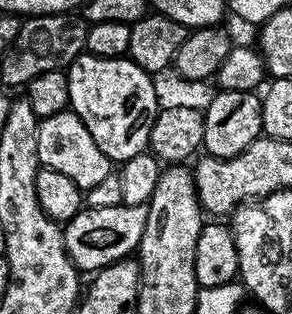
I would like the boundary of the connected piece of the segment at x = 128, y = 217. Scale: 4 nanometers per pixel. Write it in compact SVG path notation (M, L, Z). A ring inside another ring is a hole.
M123 203L109 207L85 206L62 227L70 261L81 273L95 273L129 258L139 248L142 233L146 233L147 216L147 206L125 207Z

